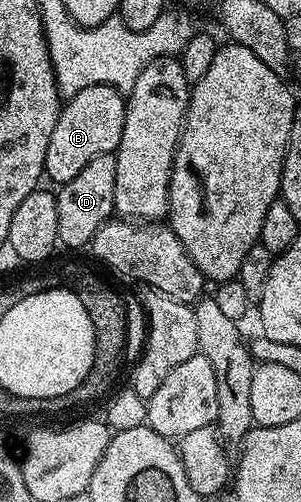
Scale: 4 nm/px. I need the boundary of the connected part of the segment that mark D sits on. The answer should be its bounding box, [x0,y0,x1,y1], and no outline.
[56,153,116,250]

